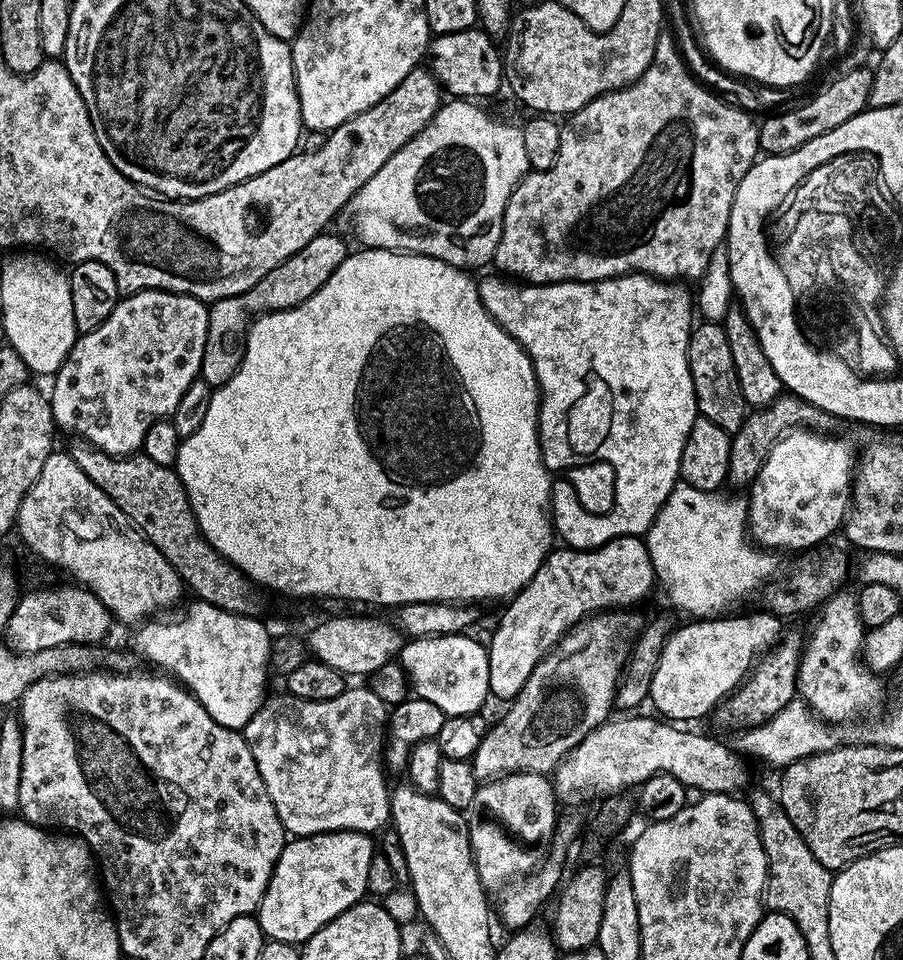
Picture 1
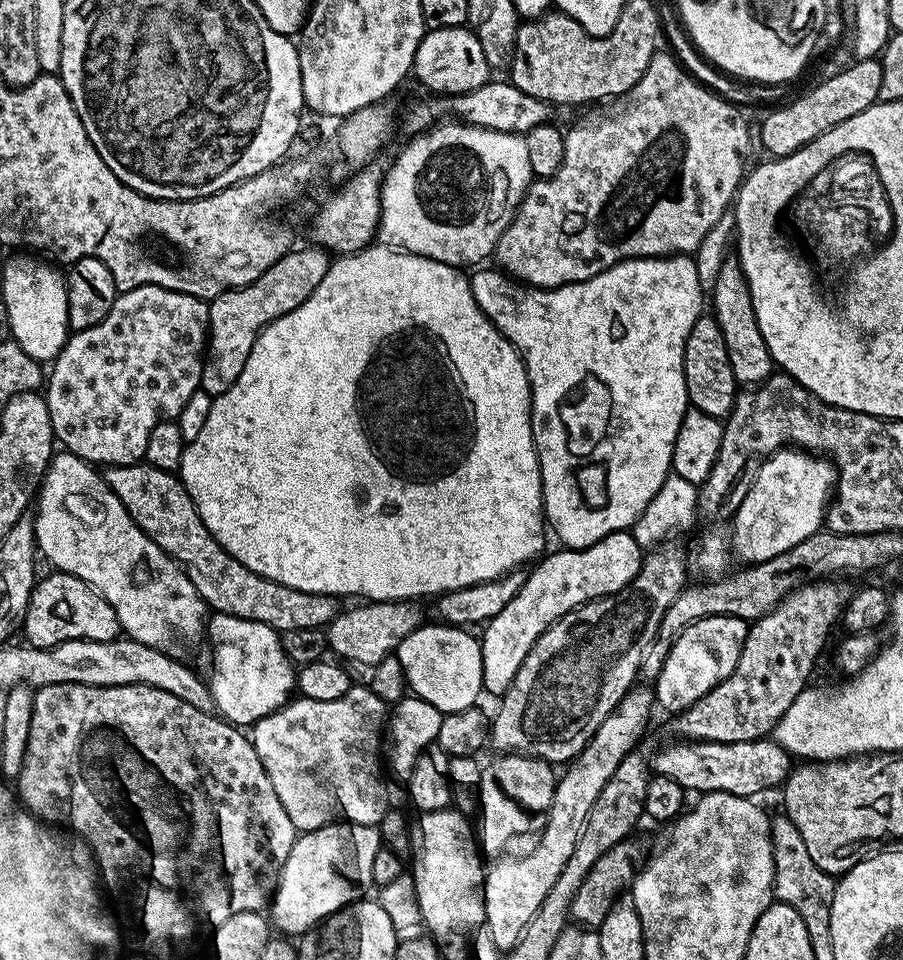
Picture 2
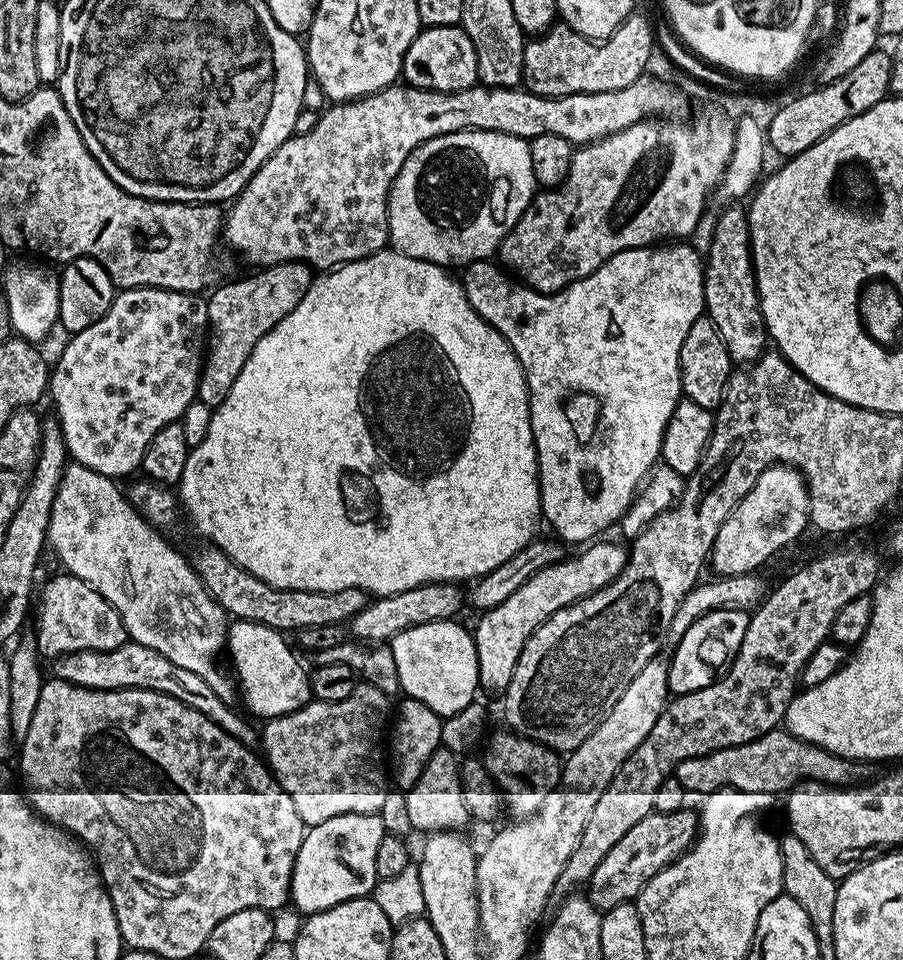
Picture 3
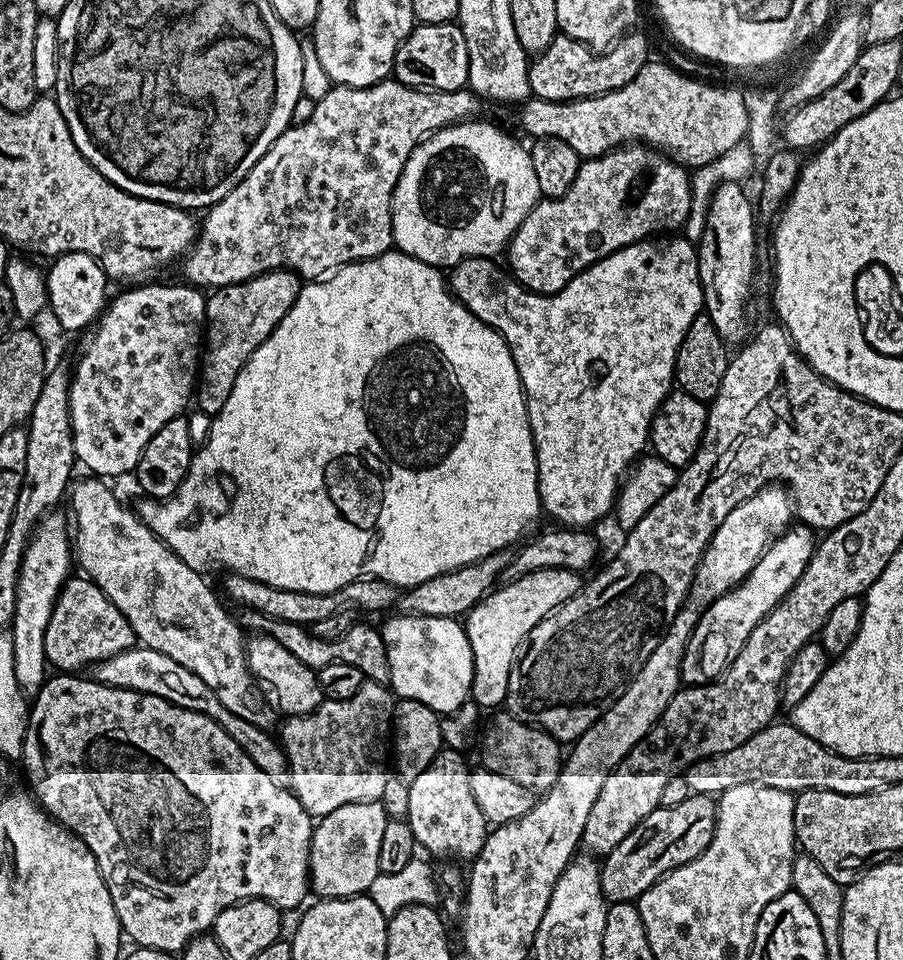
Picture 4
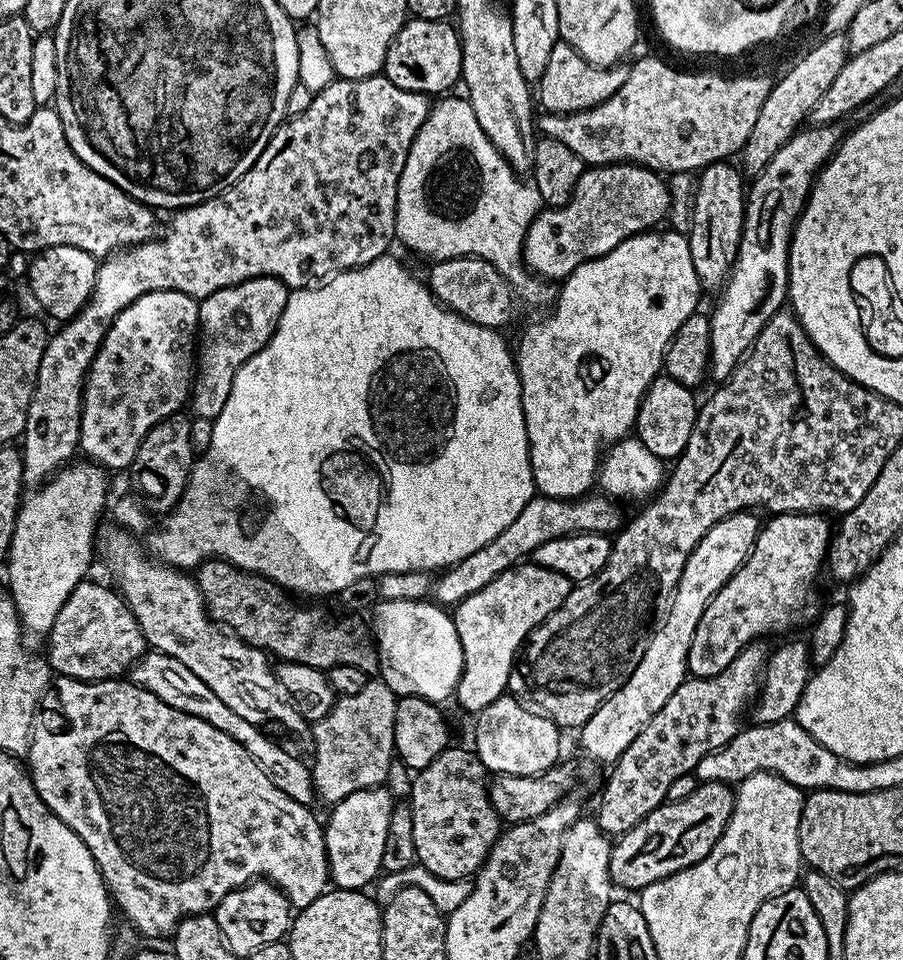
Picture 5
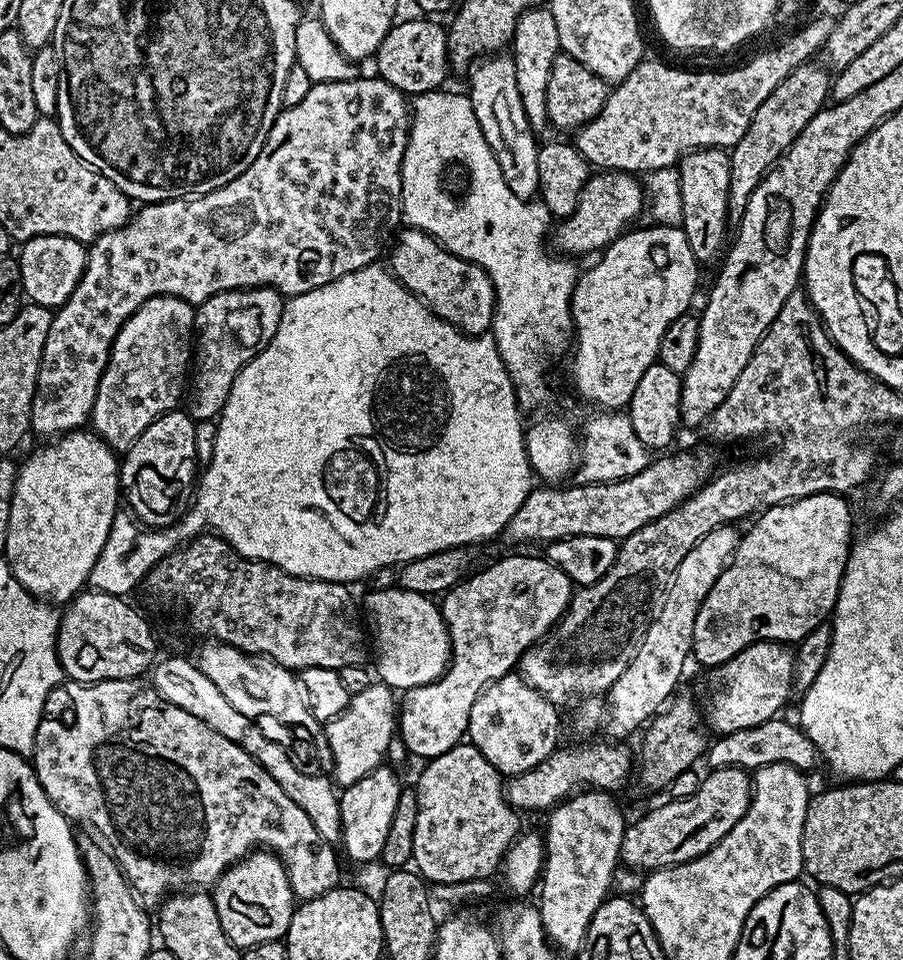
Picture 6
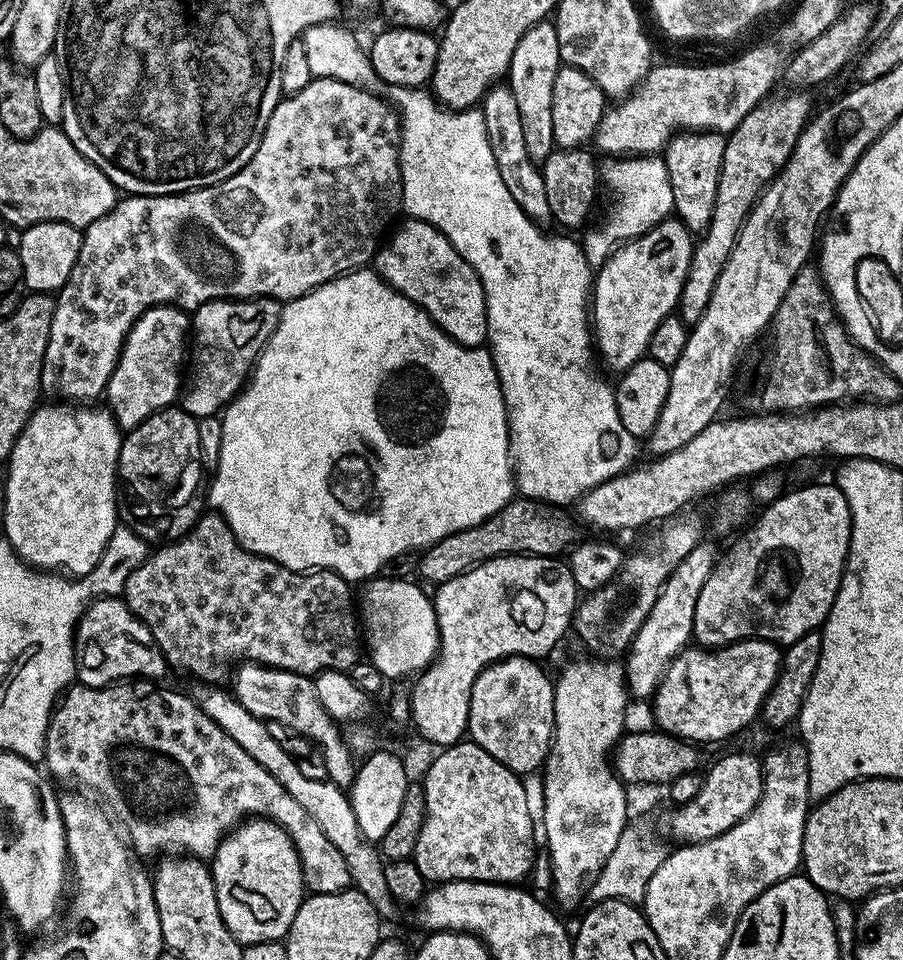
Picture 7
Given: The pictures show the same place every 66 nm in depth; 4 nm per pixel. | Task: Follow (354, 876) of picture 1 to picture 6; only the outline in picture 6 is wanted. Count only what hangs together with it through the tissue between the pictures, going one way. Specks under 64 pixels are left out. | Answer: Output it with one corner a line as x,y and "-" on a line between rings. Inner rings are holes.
388,766
378,767
339,793
339,843
344,844
345,854
356,864
379,861
382,854
382,842
386,842
386,833
390,831
390,821
394,819
394,809
398,806
398,794
402,787
402,781
391,771
393,769

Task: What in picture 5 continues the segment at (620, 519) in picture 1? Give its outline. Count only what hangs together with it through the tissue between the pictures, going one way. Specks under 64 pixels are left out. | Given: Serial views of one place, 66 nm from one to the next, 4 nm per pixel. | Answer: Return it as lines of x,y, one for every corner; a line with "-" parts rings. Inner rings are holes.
649,230
626,238
606,255
599,256
596,260
588,260
582,266
574,269
569,276
564,277
559,285
559,288
561,287
560,297
557,298
552,313
542,317
541,320
534,321
521,334
520,345
515,345
514,359
516,361
516,373
520,375
524,425
528,435
528,453
532,463
532,483
539,495
558,498
559,500
575,500
577,496
593,491
600,461
606,449
615,444
617,440
625,439
633,431
642,398
649,386
652,385
653,380
661,375
668,343
674,338
674,334
678,334
678,326
682,326
682,322
686,322
686,318
690,318
690,314
694,314
701,307
702,289
698,282
698,274
694,274
694,258
690,258
687,235
680,230
672,230
676,232
660,231
-
457,256
440,258
426,275
428,289
432,295
462,318
474,322
478,326
503,329
503,324
512,316
512,296
514,289
508,279
490,262
479,260
476,256

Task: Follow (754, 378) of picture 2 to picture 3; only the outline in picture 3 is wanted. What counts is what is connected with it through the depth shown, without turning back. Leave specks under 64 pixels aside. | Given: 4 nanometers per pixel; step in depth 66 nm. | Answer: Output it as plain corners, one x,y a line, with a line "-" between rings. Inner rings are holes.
743,207
726,208
718,218
704,265
704,307
714,326
718,326
718,334
722,334
722,342
726,342
733,365
747,366
764,355
770,337
764,325
760,298
756,295
752,239
748,229
748,214

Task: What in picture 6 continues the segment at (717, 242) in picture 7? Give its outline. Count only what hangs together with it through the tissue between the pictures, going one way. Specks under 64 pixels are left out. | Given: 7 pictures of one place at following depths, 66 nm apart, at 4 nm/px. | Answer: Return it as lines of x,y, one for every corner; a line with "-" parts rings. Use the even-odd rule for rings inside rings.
807,62
798,65
766,98
766,102
758,107
741,140
731,147
729,217
739,218
742,215
746,202
750,202
750,194
754,194
760,179
780,161
794,138
798,138
798,134
806,130
806,122
810,122
810,118
814,118
814,114
818,114
829,103
830,72
827,67
817,64

